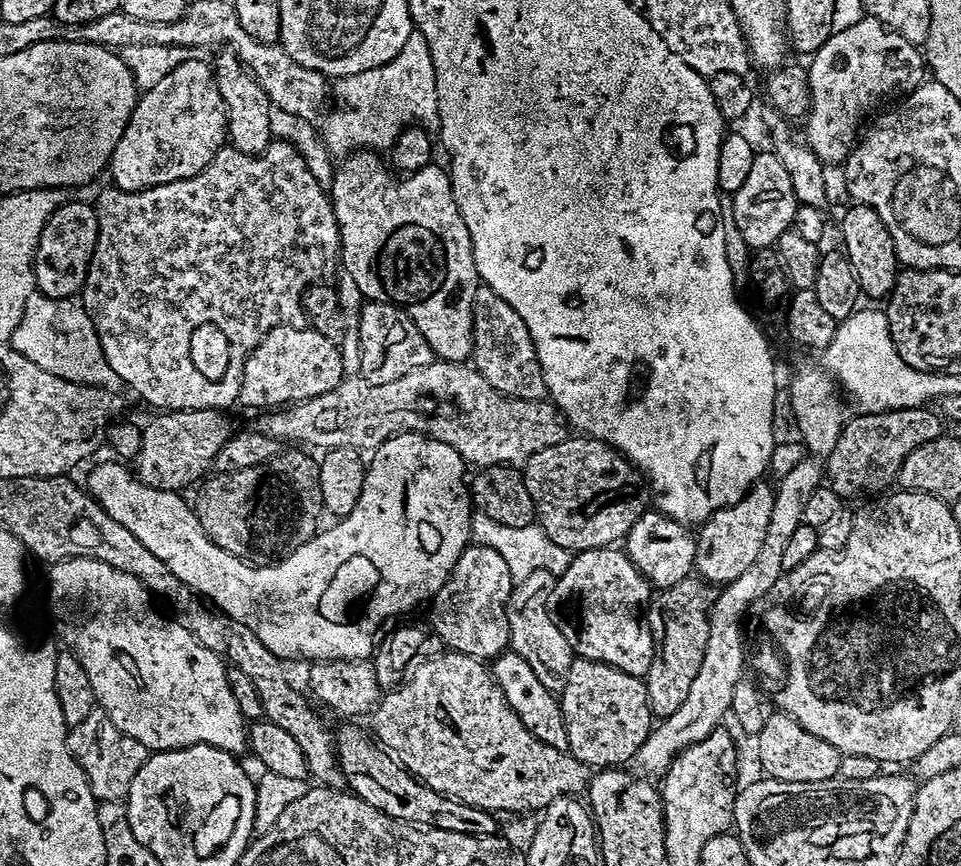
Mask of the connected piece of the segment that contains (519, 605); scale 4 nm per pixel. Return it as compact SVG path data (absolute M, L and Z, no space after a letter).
M549 568L534 570L530 578L519 581L513 587L506 605L508 621L508 638L511 651L516 652L538 674L538 682L546 686L546 690L563 693L564 683L574 659L572 643L564 637L560 626L551 618L548 611L548 599L556 585L557 573Z

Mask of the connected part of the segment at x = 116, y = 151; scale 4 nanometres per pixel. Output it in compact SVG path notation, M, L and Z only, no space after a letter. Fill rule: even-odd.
M193 58L182 62L178 66L174 66L174 70L170 70L170 74L166 74L166 78L162 78L162 82L158 82L158 86L147 89L137 99L136 104L128 113L128 125L126 130L120 133L120 137L116 142L115 148L112 150L110 157L110 172L112 168L111 183L121 188L124 191L138 192L144 188L154 187L156 184L172 183L175 180L185 180L191 176L196 176L207 164L214 159L218 154L218 150L225 147L226 144L226 133L228 130L228 112L227 105L224 104L223 96L220 93L221 85L216 84L216 80L212 77L212 68L204 60L199 58Z

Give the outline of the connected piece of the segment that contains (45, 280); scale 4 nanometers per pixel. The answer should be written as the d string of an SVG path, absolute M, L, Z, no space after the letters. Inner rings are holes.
M72 198L67 204L54 210L54 214L42 230L34 257L39 295L49 296L55 300L75 297L83 289L97 238L96 209L91 203L83 204L82 201Z

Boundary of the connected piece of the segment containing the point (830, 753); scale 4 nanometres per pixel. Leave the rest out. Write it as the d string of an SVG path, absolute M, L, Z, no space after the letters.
M776 710L769 715L768 720L762 726L758 734L760 740L760 764L764 767L763 775L786 782L822 782L823 780L834 779L840 775L840 757L841 753L830 742L810 734L793 716L788 715L783 710Z

